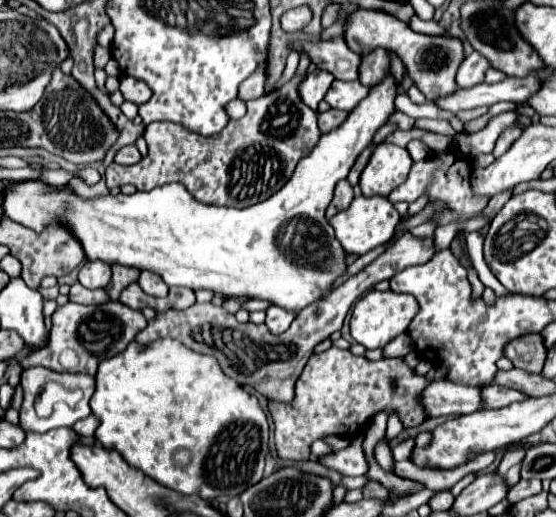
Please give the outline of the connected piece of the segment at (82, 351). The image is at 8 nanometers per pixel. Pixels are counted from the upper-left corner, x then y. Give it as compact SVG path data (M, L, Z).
M69 301L55 309L55 313L51 315L51 323L53 323L51 343L47 343L47 347L43 347L43 349L31 351L21 361L23 369L43 365L53 371L63 371L63 367L59 363L59 353L63 349L73 349L79 355L79 363L77 363L77 367L73 367L73 371L95 375L97 365L103 359L109 359L111 355L121 353L137 337L137 333L147 327L147 319L143 317L143 313L129 309L121 301L109 301L103 305L79 305L79 303Z

